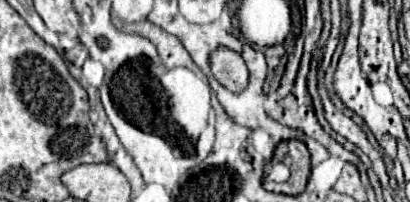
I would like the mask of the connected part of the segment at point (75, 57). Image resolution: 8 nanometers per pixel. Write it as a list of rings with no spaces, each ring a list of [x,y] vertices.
[[[76,42],[76,46],[74,46],[74,48],[70,48],[64,56],[66,56],[66,60],[70,60],[74,66],[82,66],[82,64],[84,64],[84,60],[88,58],[88,50],[84,48],[84,44]]]

